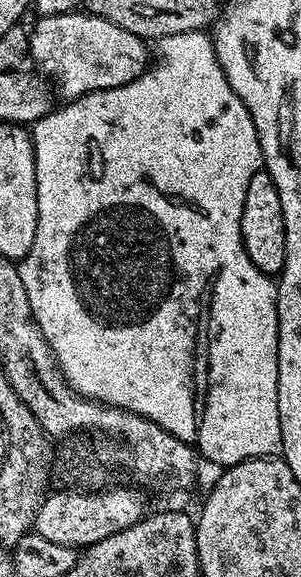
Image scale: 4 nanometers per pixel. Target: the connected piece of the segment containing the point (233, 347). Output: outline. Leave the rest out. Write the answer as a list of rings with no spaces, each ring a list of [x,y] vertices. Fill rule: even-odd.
[[[199,31],[199,32],[197,32],[197,33],[181,33],[181,34],[180,34],[180,35],[172,35],[172,36],[171,36],[171,37],[163,37],[163,38],[161,38],[161,40],[159,40],[159,41],[158,41],[158,42],[157,42],[157,45],[158,45],[158,65],[155,65],[155,63],[154,63],[154,64],[151,64],[151,65],[150,65],[150,66],[149,66],[149,68],[147,68],[147,70],[146,70],[146,72],[145,72],[145,73],[142,73],[142,74],[141,74],[141,75],[140,75],[140,76],[139,76],[139,77],[138,77],[138,78],[137,78],[137,79],[136,79],[136,80],[134,80],[134,81],[132,81],[132,82],[129,82],[129,83],[127,83],[127,84],[126,84],[126,85],[124,85],[124,86],[118,86],[118,87],[116,87],[116,88],[115,88],[115,89],[106,89],[106,90],[96,90],[96,91],[95,91],[95,92],[94,92],[94,93],[88,93],[88,94],[84,94],[84,95],[83,95],[83,96],[82,96],[82,97],[78,97],[78,98],[76,98],[76,99],[74,99],[74,100],[67,100],[67,101],[66,101],[66,102],[65,102],[65,104],[63,104],[63,105],[64,105],[64,107],[63,107],[63,109],[58,109],[58,107],[54,107],[54,108],[51,108],[51,110],[50,110],[50,112],[48,112],[48,113],[45,113],[45,114],[44,114],[44,115],[43,115],[43,117],[41,117],[41,118],[40,118],[40,120],[39,120],[39,121],[35,121],[35,122],[33,122],[33,125],[32,125],[32,136],[33,136],[33,139],[34,139],[34,170],[35,170],[35,171],[36,171],[36,191],[37,191],[37,192],[38,192],[38,222],[37,222],[37,223],[36,223],[36,239],[35,239],[35,240],[34,240],[34,242],[33,242],[33,243],[32,243],[32,247],[31,247],[31,248],[30,248],[30,250],[29,250],[29,251],[28,251],[28,255],[27,255],[27,256],[26,256],[26,257],[23,257],[23,258],[22,258],[22,260],[21,260],[21,262],[20,262],[20,264],[19,264],[19,265],[18,265],[18,270],[19,270],[19,271],[20,271],[20,279],[24,279],[24,291],[28,291],[28,303],[32,303],[32,315],[33,315],[33,316],[34,316],[34,318],[35,318],[35,319],[36,319],[36,323],[37,323],[37,324],[38,324],[38,326],[39,326],[39,327],[40,327],[40,331],[41,331],[41,332],[42,332],[42,334],[43,334],[43,335],[44,335],[44,339],[45,339],[45,340],[46,340],[46,341],[47,341],[47,342],[48,342],[48,344],[49,344],[49,345],[50,345],[50,349],[51,349],[51,351],[52,351],[52,352],[53,352],[53,353],[54,353],[54,357],[55,357],[55,359],[56,359],[56,360],[58,360],[58,368],[59,368],[59,369],[61,369],[61,371],[62,371],[62,374],[63,374],[63,375],[64,375],[64,379],[65,379],[65,380],[66,380],[66,381],[67,381],[67,383],[68,383],[68,384],[70,384],[70,386],[71,386],[71,387],[73,387],[73,388],[74,388],[74,389],[75,389],[75,391],[76,391],[76,392],[77,392],[77,393],[78,393],[78,394],[80,394],[80,396],[82,396],[82,397],[87,397],[87,398],[88,398],[88,400],[90,400],[90,401],[101,401],[101,402],[102,402],[102,404],[104,404],[104,405],[114,405],[114,406],[116,406],[116,408],[117,408],[117,409],[127,409],[127,410],[128,410],[128,411],[132,411],[132,412],[133,412],[133,413],[135,413],[135,414],[136,414],[136,415],[140,415],[140,416],[141,416],[141,417],[147,417],[147,418],[148,418],[148,419],[152,419],[152,423],[156,423],[156,424],[157,424],[157,425],[159,425],[159,426],[160,426],[160,427],[164,427],[164,431],[168,431],[168,432],[169,432],[169,433],[171,433],[171,434],[172,434],[172,435],[176,435],[176,439],[180,439],[180,440],[181,440],[181,441],[183,441],[183,442],[184,442],[184,443],[188,443],[188,444],[189,444],[189,445],[192,445],[192,446],[194,446],[194,448],[195,448],[195,450],[197,450],[197,452],[198,452],[198,453],[199,453],[199,454],[201,454],[201,456],[202,456],[202,457],[203,457],[203,458],[205,458],[205,457],[204,457],[204,456],[206,456],[206,457],[207,457],[207,459],[208,459],[208,460],[210,460],[210,461],[211,461],[211,463],[212,463],[212,464],[214,464],[214,465],[218,465],[218,466],[217,466],[217,467],[229,467],[229,466],[231,466],[231,465],[239,465],[239,463],[240,463],[240,462],[241,462],[241,461],[250,461],[250,460],[251,460],[251,459],[253,459],[253,458],[254,458],[254,457],[276,457],[276,456],[279,456],[279,454],[281,454],[281,452],[282,452],[282,432],[281,432],[281,431],[280,431],[280,419],[279,419],[279,418],[278,418],[278,286],[277,286],[277,284],[276,284],[276,281],[275,281],[275,278],[274,278],[274,277],[273,277],[273,276],[271,276],[271,274],[269,274],[269,273],[262,273],[262,272],[260,272],[260,271],[259,271],[259,269],[258,269],[258,268],[256,268],[256,267],[255,267],[255,266],[254,266],[254,264],[253,264],[253,263],[252,263],[252,259],[248,259],[248,251],[244,251],[244,243],[243,243],[243,242],[242,242],[242,212],[243,212],[243,211],[244,211],[244,194],[246,194],[246,192],[248,192],[248,183],[249,183],[249,181],[250,181],[250,180],[251,180],[251,179],[252,179],[252,175],[256,175],[256,174],[257,174],[257,173],[258,173],[258,172],[260,172],[260,170],[261,170],[261,169],[262,169],[262,168],[263,168],[263,163],[262,163],[262,148],[261,148],[261,147],[260,147],[260,139],[259,139],[259,138],[258,138],[258,136],[257,136],[257,135],[256,135],[256,127],[255,127],[255,126],[254,126],[254,124],[253,124],[253,123],[252,123],[252,115],[251,115],[251,114],[250,114],[250,112],[249,112],[249,111],[248,111],[248,107],[244,107],[244,103],[243,103],[243,102],[242,102],[242,101],[241,101],[241,100],[240,100],[240,99],[239,99],[239,98],[238,98],[238,96],[237,96],[237,95],[236,95],[236,91],[232,91],[232,87],[231,87],[231,86],[230,86],[230,84],[229,84],[229,83],[228,83],[228,79],[227,79],[227,78],[226,78],[226,76],[225,76],[225,75],[224,75],[224,71],[223,71],[223,70],[222,70],[222,68],[221,68],[221,67],[220,67],[220,63],[219,63],[219,62],[218,62],[218,60],[217,60],[217,59],[216,59],[216,51],[215,51],[215,50],[214,50],[214,42],[213,42],[213,40],[211,40],[211,38],[210,38],[210,37],[209,37],[209,36],[207,36],[207,34],[206,34],[206,33],[205,33],[205,32],[202,32],[202,31]]]

